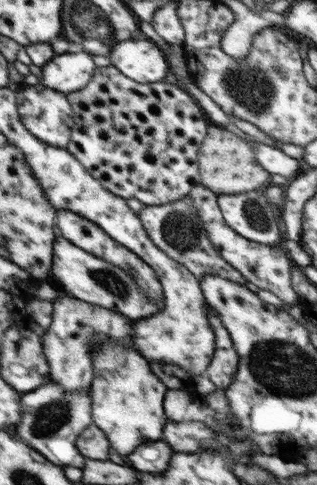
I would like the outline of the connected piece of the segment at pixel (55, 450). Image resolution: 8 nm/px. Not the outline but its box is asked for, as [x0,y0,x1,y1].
[16,381,93,467]

